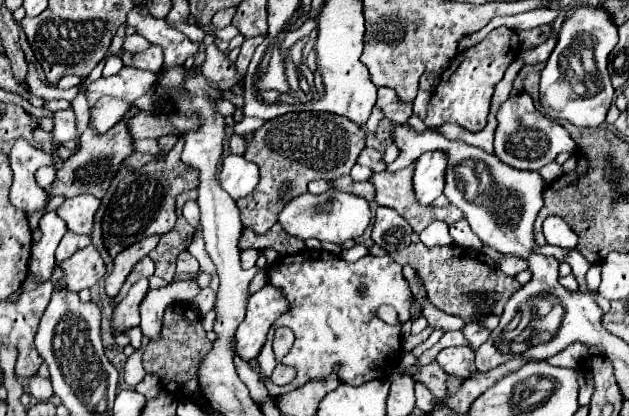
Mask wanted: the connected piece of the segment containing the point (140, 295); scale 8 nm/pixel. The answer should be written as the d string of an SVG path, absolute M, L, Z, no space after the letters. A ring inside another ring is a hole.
M148 279L136 281L128 295L116 305L114 309L114 319L112 319L112 329L114 335L118 335L126 327L134 327L140 323L140 303L148 293Z

